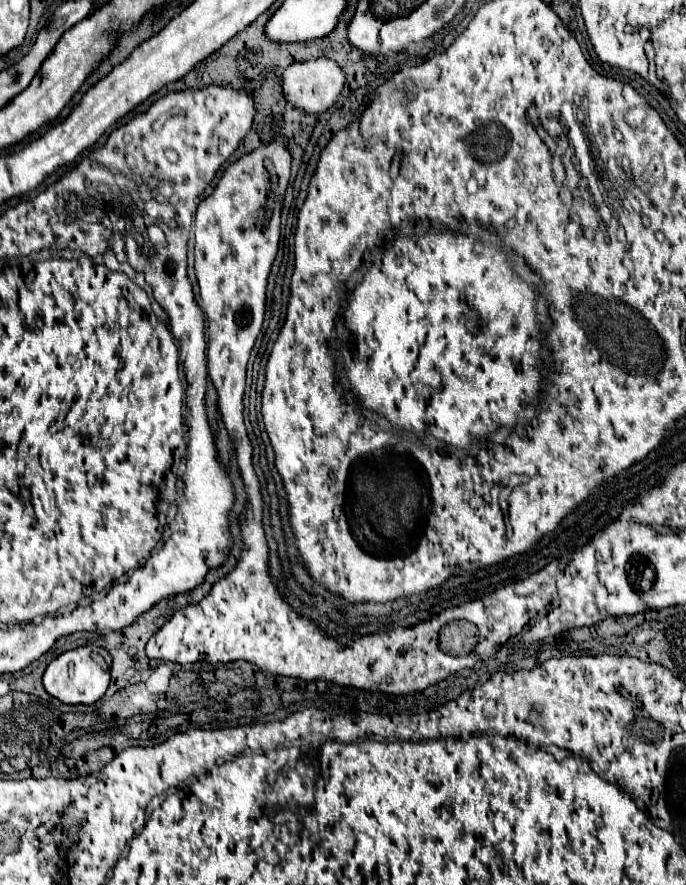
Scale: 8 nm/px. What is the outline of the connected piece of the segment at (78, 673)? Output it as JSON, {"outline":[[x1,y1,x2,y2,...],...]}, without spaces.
{"outline":[[80,647,74,651,66,651,58,655,44,671,44,689,66,705,80,705,80,703,90,705,106,693,110,685,110,673,106,671,110,669,110,665,112,665,112,659,108,651,98,647]]}

